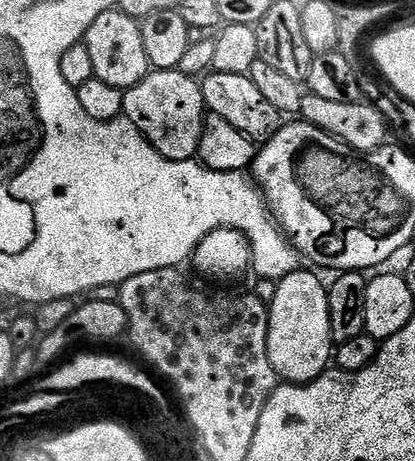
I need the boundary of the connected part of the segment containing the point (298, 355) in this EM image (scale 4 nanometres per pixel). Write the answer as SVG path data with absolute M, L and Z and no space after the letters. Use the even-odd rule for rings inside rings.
M296 271L285 275L274 286L275 294L269 297L269 359L275 368L276 378L293 385L308 385L316 381L322 373L326 373L333 361L333 342L331 328L329 327L329 299L327 298L328 286L319 282L315 273Z

